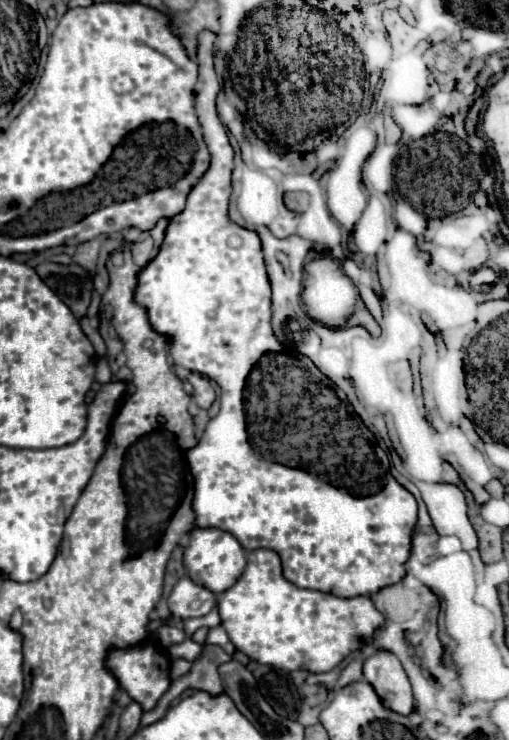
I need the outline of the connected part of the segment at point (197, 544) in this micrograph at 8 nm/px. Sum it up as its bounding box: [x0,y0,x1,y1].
[183,528,245,594]

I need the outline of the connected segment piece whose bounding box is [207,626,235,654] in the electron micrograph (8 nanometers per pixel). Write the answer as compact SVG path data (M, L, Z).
M217 626L217 628L211 628L211 630L209 630L209 634L207 634L207 644L221 646L227 654L233 654L233 652L235 652L235 646L231 644L231 640L229 640L227 632L225 632L221 626Z

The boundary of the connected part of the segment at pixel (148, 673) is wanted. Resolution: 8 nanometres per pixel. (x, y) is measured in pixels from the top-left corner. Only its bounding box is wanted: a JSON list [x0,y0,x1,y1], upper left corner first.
[105,634,171,710]

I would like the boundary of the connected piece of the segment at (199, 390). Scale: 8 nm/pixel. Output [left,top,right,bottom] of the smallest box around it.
[187,374,215,408]

